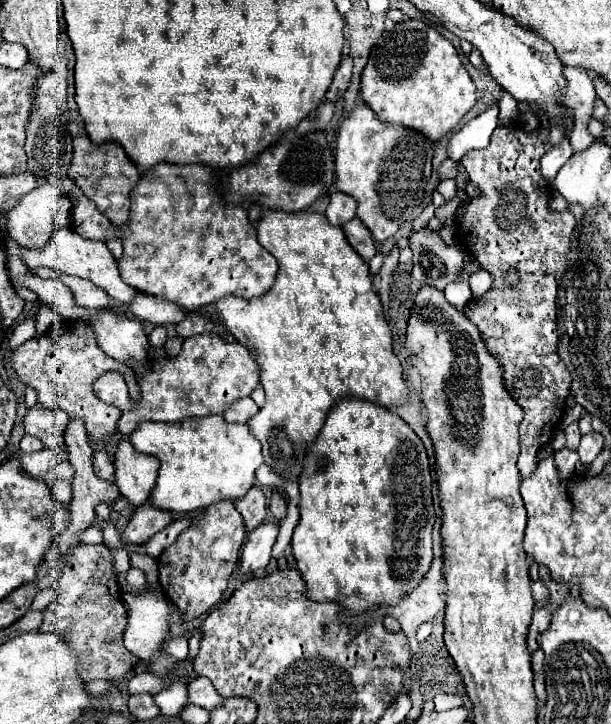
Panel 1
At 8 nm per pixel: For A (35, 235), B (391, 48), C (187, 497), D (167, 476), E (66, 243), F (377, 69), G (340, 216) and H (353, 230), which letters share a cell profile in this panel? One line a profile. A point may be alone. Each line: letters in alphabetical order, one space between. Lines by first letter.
A
B F
C D
E
G
H

